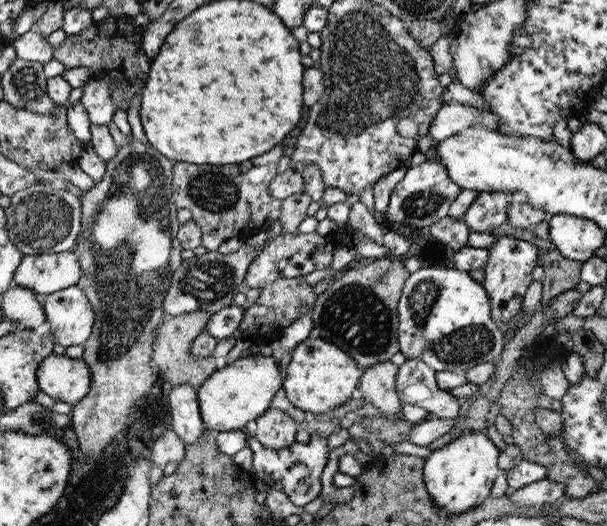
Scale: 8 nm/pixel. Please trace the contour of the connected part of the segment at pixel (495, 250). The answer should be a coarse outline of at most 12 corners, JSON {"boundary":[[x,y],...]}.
{"boundary":[[502,235],[482,282],[492,321],[506,324],[534,281],[538,248]]}

